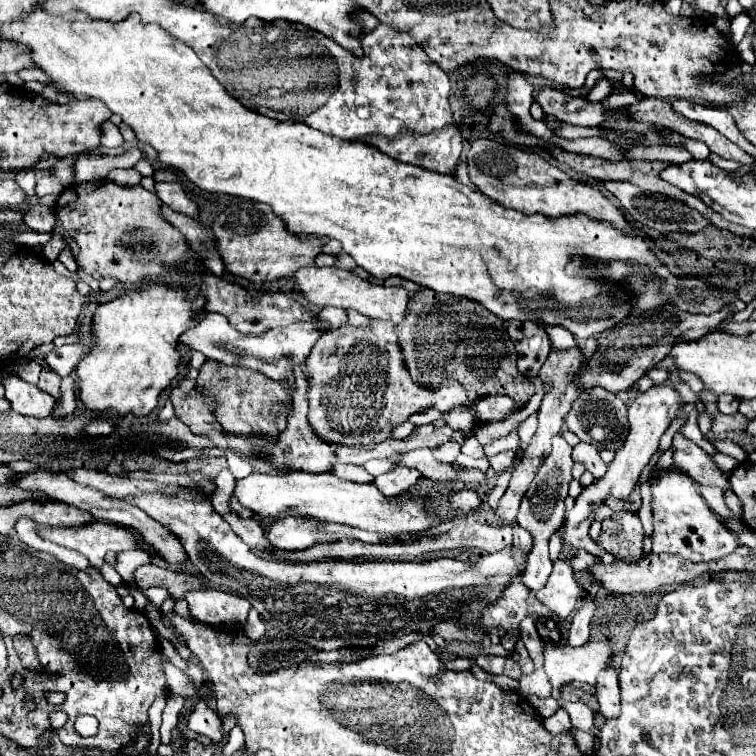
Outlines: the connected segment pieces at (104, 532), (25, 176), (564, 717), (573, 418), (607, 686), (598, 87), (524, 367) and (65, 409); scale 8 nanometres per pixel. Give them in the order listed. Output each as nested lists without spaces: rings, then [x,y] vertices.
[[[94,521],[88,527],[74,527],[74,529],[38,527],[38,531],[44,539],[86,555],[90,559],[90,565],[98,569],[102,567],[104,555],[108,551],[120,553],[132,547],[138,547],[138,541],[128,529],[118,527],[114,523],[104,523],[104,521]]]
[[[20,171],[20,185],[24,187],[26,195],[34,195],[34,185],[36,185],[36,173],[32,171]]]
[[[558,709],[554,715],[544,719],[544,725],[552,735],[566,733],[566,731],[570,731],[570,717],[568,717],[568,713],[564,709]]]
[[[602,387],[584,389],[572,411],[566,415],[566,427],[574,431],[582,441],[586,441],[586,425],[608,421],[616,429],[608,439],[596,443],[598,449],[618,449],[628,435],[628,419],[626,419],[626,405],[618,395],[610,395]]]
[[[606,669],[598,677],[598,703],[600,703],[600,713],[610,719],[618,717],[620,711],[620,687],[618,687],[618,677],[614,669]]]
[[[602,79],[602,81],[598,81],[598,83],[594,85],[594,89],[592,89],[586,97],[588,97],[588,101],[598,103],[598,101],[602,101],[610,91],[612,91],[612,83],[610,83],[608,79]]]
[[[508,323],[508,335],[516,347],[518,353],[518,369],[520,372],[528,373],[528,368],[542,367],[548,357],[548,335],[540,325],[536,323]]]
[[[68,375],[62,379],[62,401],[56,407],[58,415],[70,415],[76,409],[76,393],[74,393],[74,379]]]

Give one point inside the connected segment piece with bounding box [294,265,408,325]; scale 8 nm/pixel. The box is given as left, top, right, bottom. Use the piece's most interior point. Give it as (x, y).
(322, 286)

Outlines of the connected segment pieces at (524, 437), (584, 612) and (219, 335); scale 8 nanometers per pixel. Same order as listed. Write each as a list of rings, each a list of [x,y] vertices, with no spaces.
[[[537,413],[530,415],[521,425],[518,431],[521,441],[528,445],[534,436],[538,426]]]
[[[586,599],[580,609],[576,611],[572,623],[570,623],[570,631],[568,631],[568,643],[572,647],[576,645],[584,645],[584,641],[588,641],[590,637],[590,621],[594,617],[596,611],[596,603],[592,599]]]
[[[206,313],[206,317],[186,331],[180,337],[182,347],[190,347],[194,351],[202,351],[208,359],[224,363],[224,365],[238,365],[238,367],[248,367],[252,371],[260,371],[266,377],[286,385],[286,389],[294,391],[294,367],[302,367],[306,363],[306,357],[310,355],[314,343],[320,338],[320,331],[316,323],[292,323],[286,327],[274,327],[270,331],[264,331],[262,335],[246,335],[236,331],[228,319],[220,313]]]

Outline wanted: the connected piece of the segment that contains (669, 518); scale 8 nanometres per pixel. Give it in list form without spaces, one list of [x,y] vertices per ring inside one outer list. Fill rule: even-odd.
[[[664,471],[658,481],[652,477],[652,507],[654,507],[654,553],[674,553],[688,561],[712,561],[730,555],[738,547],[738,537],[720,517],[708,507],[700,495],[700,485],[684,473]]]

